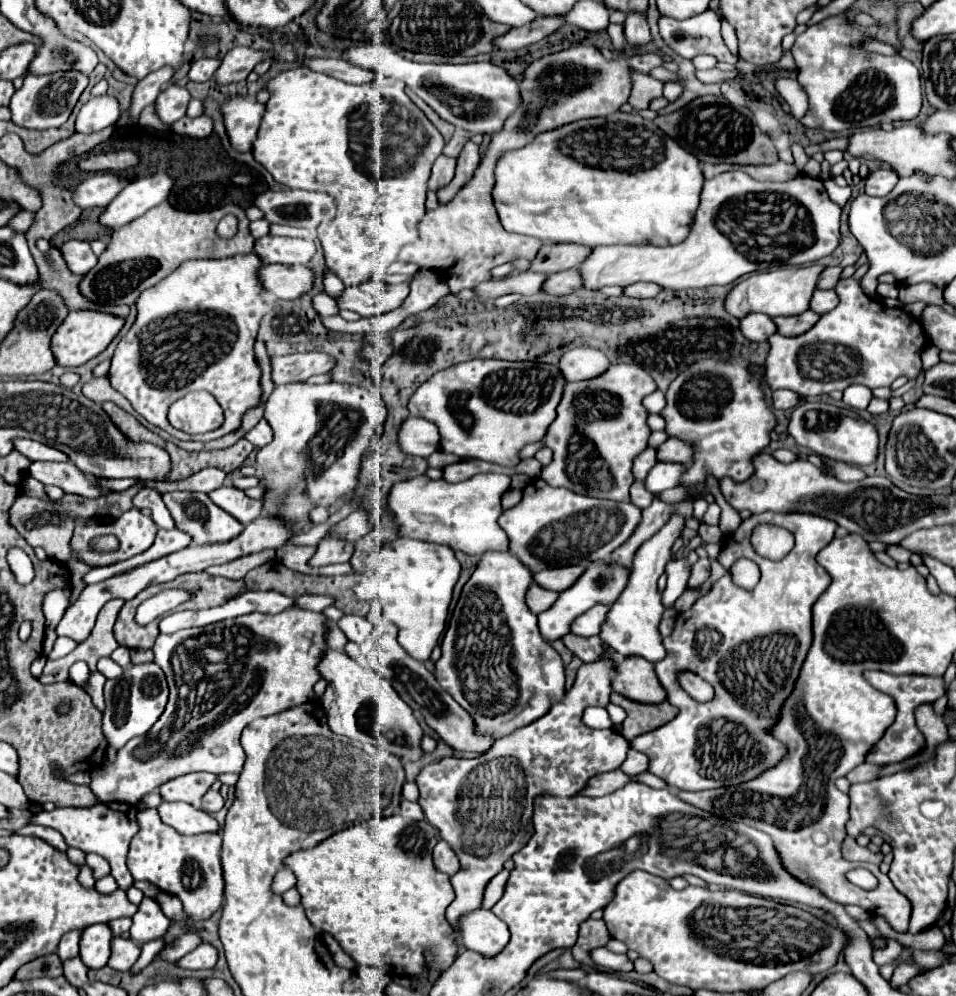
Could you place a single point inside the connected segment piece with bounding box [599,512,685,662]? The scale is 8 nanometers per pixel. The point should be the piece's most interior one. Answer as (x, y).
(631, 627)

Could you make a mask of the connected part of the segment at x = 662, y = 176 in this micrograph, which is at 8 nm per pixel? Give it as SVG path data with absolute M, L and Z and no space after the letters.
M613 112L605 118L587 118L587 120L575 120L571 124L563 124L563 128L553 128L551 132L541 132L535 136L535 140L523 148L517 148L515 152L503 152L499 158L499 164L495 166L495 188L493 188L493 200L499 214L499 220L507 232L523 234L541 240L543 244L583 244L589 248L595 246L611 246L611 244L651 244L651 246L669 246L679 244L689 234L693 214L699 206L699 192L703 186L703 174L699 160L683 150L679 144L675 144L665 132L661 132L651 120L641 118L639 114L631 112Z

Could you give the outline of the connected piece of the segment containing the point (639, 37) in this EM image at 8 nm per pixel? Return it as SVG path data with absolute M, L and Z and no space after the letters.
M629 14L627 20L623 22L623 32L627 38L629 46L645 46L647 42L651 42L649 38L649 26L645 20L645 14Z

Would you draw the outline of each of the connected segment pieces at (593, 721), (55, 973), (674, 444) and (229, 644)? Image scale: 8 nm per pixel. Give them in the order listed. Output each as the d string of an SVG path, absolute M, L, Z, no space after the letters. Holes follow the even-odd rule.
M587 708L583 714L583 722L591 728L613 728L613 722L605 708Z
M47 954L47 956L39 956L27 964L23 964L23 968L19 968L15 972L15 980L33 980L33 978L59 978L63 974L63 964L55 954Z
M673 436L667 438L667 442L663 442L657 450L657 458L659 460L671 460L671 462L691 462L695 448L691 448L691 444L683 444L683 440L675 440Z
M287 608L275 616L269 616L269 614L247 614L247 616L239 616L239 618L231 618L231 620L223 620L223 622L217 622L217 624L209 624L205 628L185 628L185 630L177 630L173 634L159 634L159 638L155 640L155 646L153 646L153 654L155 654L155 664L161 666L161 670L165 672L167 676L167 684L169 684L169 702L165 706L165 712L163 716L151 726L151 730L139 738L133 738L129 740L119 752L117 752L117 758L115 762L111 764L105 764L101 766L99 770L91 772L91 790L95 792L95 796L101 800L101 802L127 802L127 804L137 804L145 794L153 792L155 788L159 788L161 784L165 784L167 780L171 778L177 778L177 776L183 776L183 774L189 774L189 772L211 772L211 774L223 774L223 772L231 772L231 774L241 774L243 770L243 762L245 762L245 756L243 756L243 750L241 750L241 744L239 744L239 736L241 736L241 730L255 718L261 718L261 716L271 716L271 714L277 714L281 710L287 710L291 706L297 706L297 704L303 704L307 700L313 700L315 694L313 694L313 686L315 682L321 678L319 672L315 670L317 662L319 662L319 656L321 652L325 650L325 624L327 624L327 618L323 614L315 614L315 612L309 612L309 610L301 610L301 608ZM197 730L205 730L197 742L191 746L191 750L185 754L185 756L177 756L175 754L175 748L179 746L179 742L187 740L193 732Z

